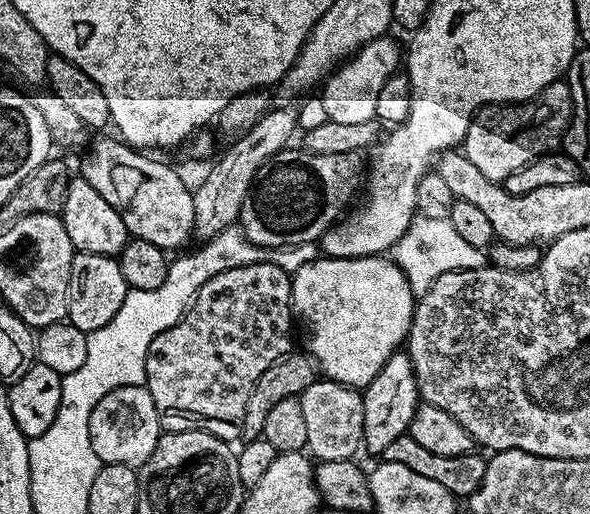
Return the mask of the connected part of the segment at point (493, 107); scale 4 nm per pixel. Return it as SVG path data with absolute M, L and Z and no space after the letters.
M564 79L555 81L522 104L490 104L477 111L463 141L463 151L483 178L504 182L535 158L562 147L573 120L573 99Z

